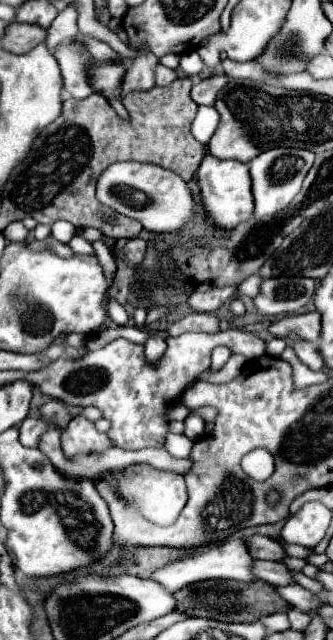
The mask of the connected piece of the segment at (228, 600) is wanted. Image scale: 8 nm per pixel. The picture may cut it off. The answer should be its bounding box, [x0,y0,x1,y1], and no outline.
[175,581,291,623]

